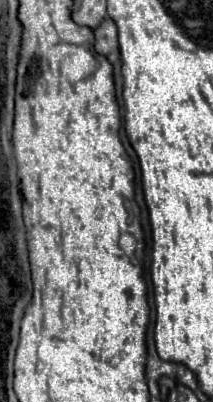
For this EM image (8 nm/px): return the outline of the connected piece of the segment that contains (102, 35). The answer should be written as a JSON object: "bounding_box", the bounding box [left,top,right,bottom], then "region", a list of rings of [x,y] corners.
{"bounding_box":[94,18,118,62],"region":[[[106,18],[102,24],[96,28],[96,44],[94,44],[98,54],[108,56],[112,62],[118,58],[118,30],[114,20]]]}

